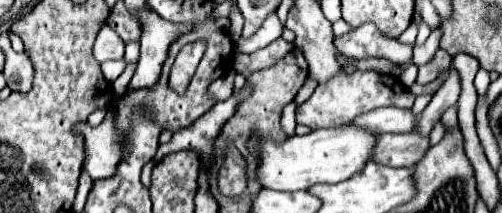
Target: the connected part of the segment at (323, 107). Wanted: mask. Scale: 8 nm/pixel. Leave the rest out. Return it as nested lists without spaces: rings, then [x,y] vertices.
[[[355,71],[355,73],[339,73],[335,75],[331,81],[319,85],[315,89],[315,93],[303,103],[297,107],[297,113],[295,113],[295,119],[297,123],[301,125],[307,125],[311,129],[321,129],[321,127],[339,127],[339,125],[347,125],[351,123],[357,115],[361,113],[367,113],[371,109],[377,109],[377,107],[389,107],[389,105],[395,105],[395,107],[403,107],[403,109],[409,109],[413,107],[413,101],[415,101],[415,95],[405,89],[395,77],[391,75],[379,75],[375,71]]]

